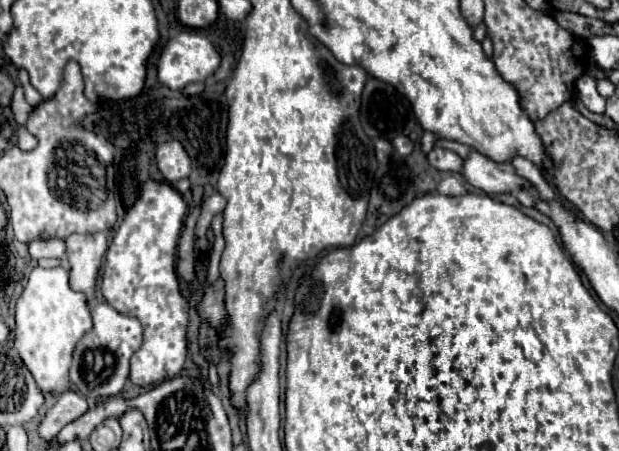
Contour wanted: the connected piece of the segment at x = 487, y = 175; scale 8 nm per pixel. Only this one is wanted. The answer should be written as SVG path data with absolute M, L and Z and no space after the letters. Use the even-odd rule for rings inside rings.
M471 151L463 159L461 175L467 183L471 183L477 189L483 189L485 193L507 193L513 189L519 189L525 185L523 179L515 175L515 169L511 163L495 163L489 161L489 157Z

